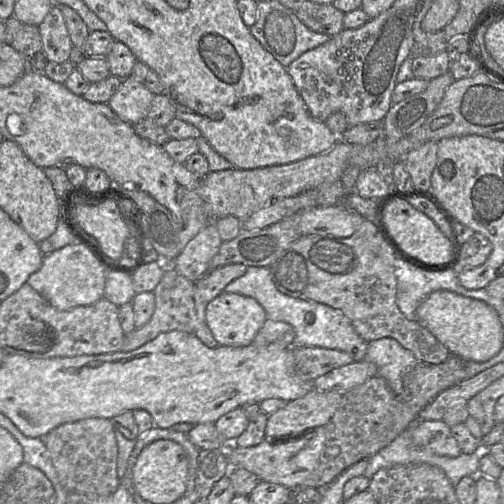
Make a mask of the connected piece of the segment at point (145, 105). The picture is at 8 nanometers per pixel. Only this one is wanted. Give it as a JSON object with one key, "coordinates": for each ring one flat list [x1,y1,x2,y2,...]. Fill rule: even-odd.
{"coordinates":[[135,77,122,81,107,105,124,122,135,125,147,118,154,94]]}

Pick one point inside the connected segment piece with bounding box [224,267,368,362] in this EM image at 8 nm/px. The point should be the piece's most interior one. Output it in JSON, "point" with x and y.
{"point":[316,325]}

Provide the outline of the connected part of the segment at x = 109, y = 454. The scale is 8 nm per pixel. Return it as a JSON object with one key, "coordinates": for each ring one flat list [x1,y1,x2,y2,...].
{"coordinates":[[87,418,62,424,44,437,61,485,69,492,89,498,114,494,121,481,117,477,118,445,112,421,106,418]]}

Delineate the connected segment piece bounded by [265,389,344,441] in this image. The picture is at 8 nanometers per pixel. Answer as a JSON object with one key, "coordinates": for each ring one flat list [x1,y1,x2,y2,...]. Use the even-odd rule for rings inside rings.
{"coordinates":[[312,389,303,397,288,402,285,407,268,415,265,438,269,441,287,441,285,436,289,434,293,438,310,432,316,427,325,426,340,405,343,394,335,391,317,391]]}

